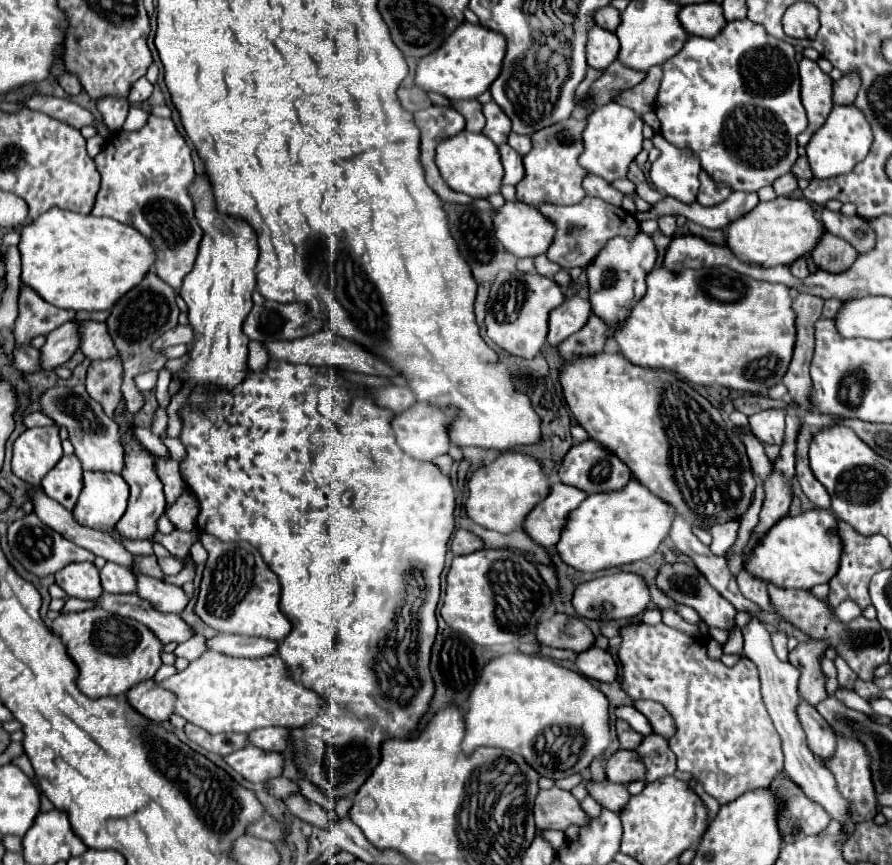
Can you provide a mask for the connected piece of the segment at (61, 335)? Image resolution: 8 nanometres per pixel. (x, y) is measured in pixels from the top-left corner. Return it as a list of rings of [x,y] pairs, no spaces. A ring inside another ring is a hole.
[[[64,322],[62,326],[54,328],[46,336],[46,344],[40,348],[42,352],[42,368],[54,370],[62,366],[72,354],[80,348],[80,324],[78,322]]]

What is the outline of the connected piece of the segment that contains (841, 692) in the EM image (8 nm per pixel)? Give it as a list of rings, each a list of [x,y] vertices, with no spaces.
[[[838,689],[835,698],[843,702],[847,707],[863,712],[868,716],[875,715],[873,709],[867,700],[861,698],[855,691],[848,691],[846,689]]]

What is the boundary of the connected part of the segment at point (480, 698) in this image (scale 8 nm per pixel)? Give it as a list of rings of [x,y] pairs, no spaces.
[[[504,654],[492,660],[470,694],[466,710],[466,736],[462,750],[474,752],[478,746],[496,746],[522,754],[526,762],[540,774],[552,780],[568,778],[578,772],[586,772],[590,762],[600,756],[612,742],[610,734],[610,710],[606,696],[594,688],[586,678],[570,668],[556,666],[550,660],[524,656],[524,654]]]

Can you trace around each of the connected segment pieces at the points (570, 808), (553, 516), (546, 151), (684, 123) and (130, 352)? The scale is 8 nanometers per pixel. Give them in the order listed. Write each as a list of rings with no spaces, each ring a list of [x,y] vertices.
[[[556,786],[550,790],[540,790],[534,806],[534,820],[538,828],[552,830],[566,830],[572,824],[584,828],[590,824],[590,816],[582,810],[572,792]]]
[[[554,482],[550,496],[542,500],[524,522],[524,532],[540,546],[554,546],[560,540],[560,530],[564,528],[566,516],[574,506],[578,506],[588,494],[574,486]]]
[[[568,118],[532,134],[532,150],[524,156],[526,176],[516,184],[516,200],[540,208],[542,204],[578,204],[586,196],[582,190],[582,178],[588,172],[578,164],[584,126],[584,120]]]
[[[734,20],[714,38],[690,36],[682,50],[662,64],[662,70],[664,76],[654,108],[662,124],[660,134],[672,146],[690,150],[714,180],[726,182],[734,190],[758,192],[762,186],[770,186],[778,176],[790,172],[798,158],[796,136],[808,124],[800,102],[800,78],[792,44],[776,40],[760,24]]]
[[[150,272],[146,276],[146,280],[142,280],[142,284],[138,284],[138,288],[132,288],[126,296],[122,296],[122,300],[118,300],[112,308],[110,318],[106,320],[110,336],[124,360],[124,376],[122,376],[122,394],[126,398],[126,408],[130,414],[136,414],[142,404],[144,398],[140,394],[140,390],[134,386],[134,376],[140,372],[148,372],[148,370],[160,370],[166,362],[166,358],[158,356],[152,350],[152,342],[166,332],[168,328],[172,328],[178,322],[178,308],[176,308],[176,290],[172,290],[166,282],[162,282],[154,272]]]

